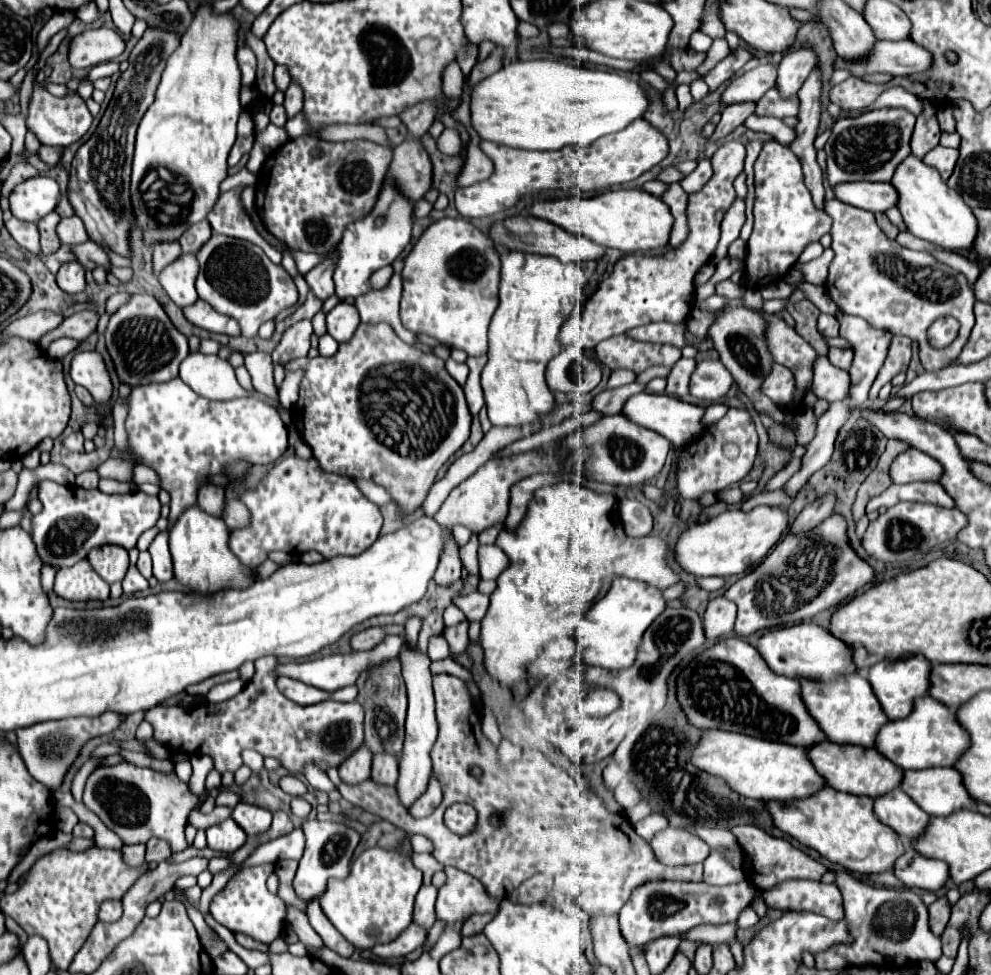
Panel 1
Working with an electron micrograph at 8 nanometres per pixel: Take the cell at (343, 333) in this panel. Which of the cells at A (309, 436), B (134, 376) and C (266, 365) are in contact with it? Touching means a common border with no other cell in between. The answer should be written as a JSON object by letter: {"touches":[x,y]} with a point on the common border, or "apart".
{"A":{"touches":[352,335]},"B":"apart","C":"apart"}

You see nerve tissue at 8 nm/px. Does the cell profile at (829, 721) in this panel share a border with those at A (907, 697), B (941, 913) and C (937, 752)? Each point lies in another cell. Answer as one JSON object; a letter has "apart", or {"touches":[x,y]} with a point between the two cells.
{"A":{"touches":[876,697]},"B":"apart","C":{"touches":[878,732]}}

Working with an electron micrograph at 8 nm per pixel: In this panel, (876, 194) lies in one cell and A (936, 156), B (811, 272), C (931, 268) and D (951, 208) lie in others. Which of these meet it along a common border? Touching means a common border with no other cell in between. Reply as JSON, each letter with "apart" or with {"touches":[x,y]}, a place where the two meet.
{"A":"apart","B":"apart","C":{"touches":[854,206]},"D":{"touches":[896,192]}}

